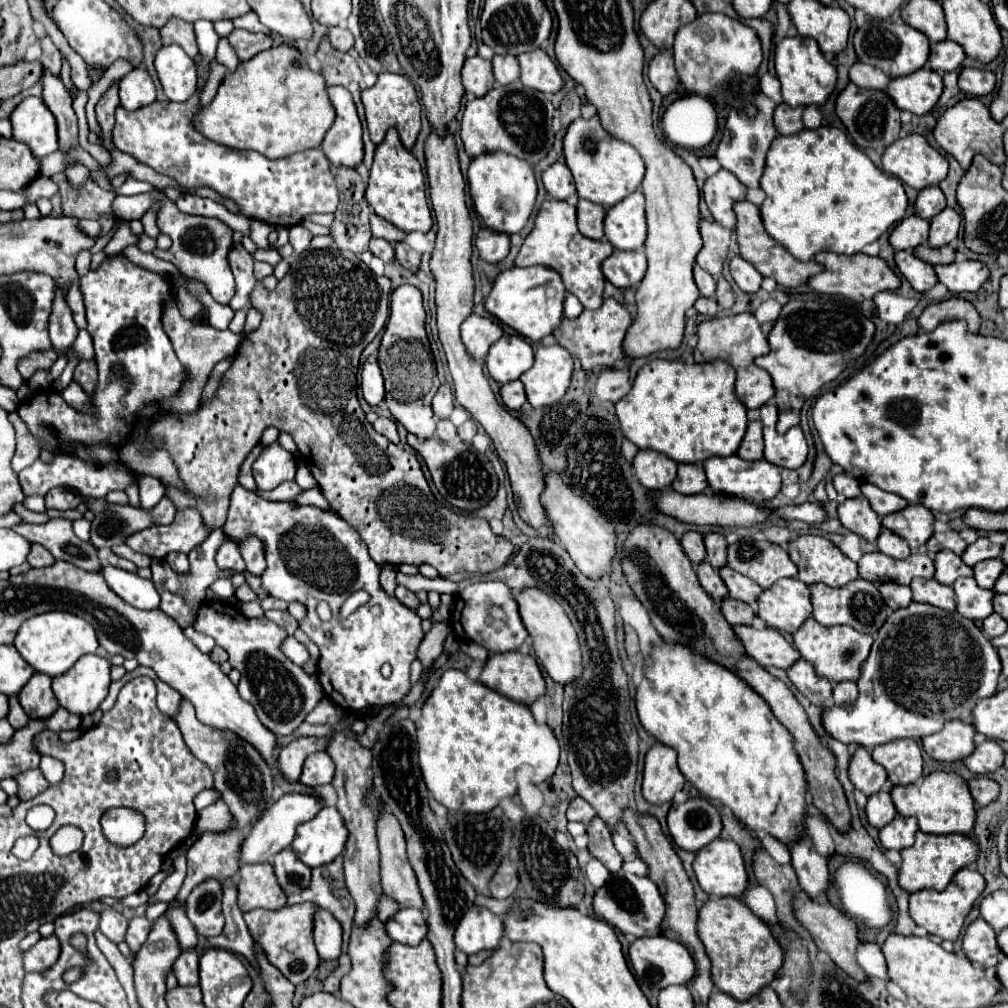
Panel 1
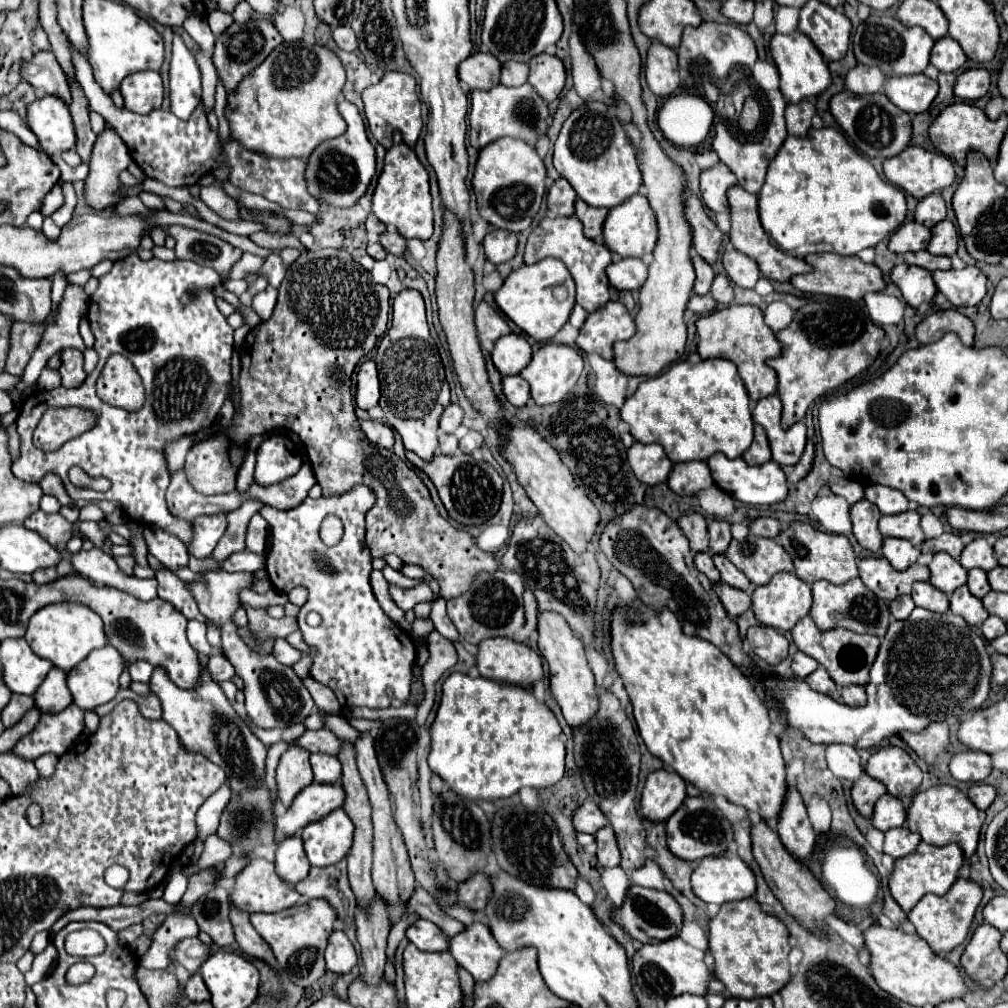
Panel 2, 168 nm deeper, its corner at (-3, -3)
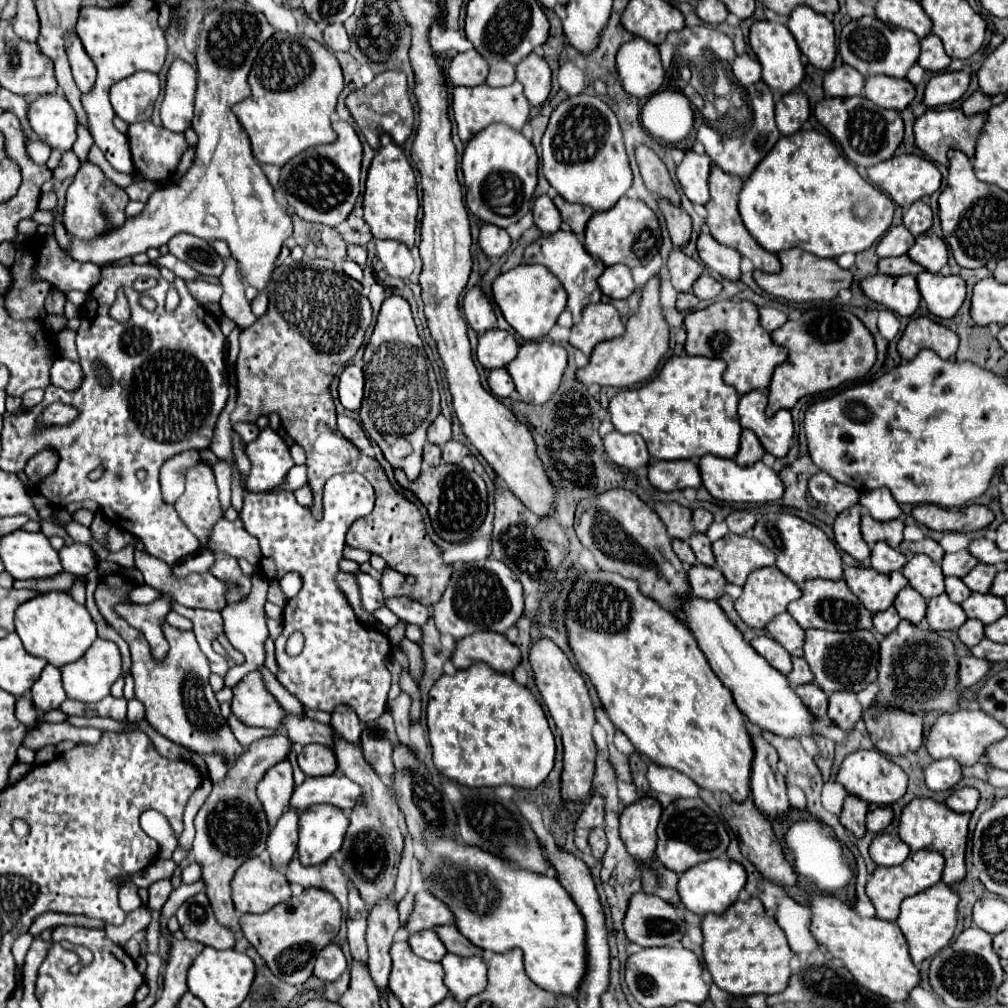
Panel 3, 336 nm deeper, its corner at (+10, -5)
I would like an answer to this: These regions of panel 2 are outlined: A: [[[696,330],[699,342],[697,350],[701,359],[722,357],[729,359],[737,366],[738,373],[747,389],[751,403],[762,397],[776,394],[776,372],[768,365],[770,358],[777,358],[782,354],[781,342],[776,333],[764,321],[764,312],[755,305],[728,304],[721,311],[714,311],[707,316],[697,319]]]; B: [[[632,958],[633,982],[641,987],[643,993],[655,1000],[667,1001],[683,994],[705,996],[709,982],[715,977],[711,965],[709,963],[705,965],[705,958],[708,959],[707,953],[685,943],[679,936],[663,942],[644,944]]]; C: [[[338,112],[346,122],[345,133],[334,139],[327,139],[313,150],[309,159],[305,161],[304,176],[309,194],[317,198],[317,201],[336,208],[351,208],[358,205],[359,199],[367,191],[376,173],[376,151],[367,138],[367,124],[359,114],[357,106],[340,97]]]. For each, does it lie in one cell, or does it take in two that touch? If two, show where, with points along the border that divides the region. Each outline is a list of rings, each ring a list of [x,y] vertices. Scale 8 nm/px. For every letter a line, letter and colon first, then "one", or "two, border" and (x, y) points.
A: one
B: one
C: one

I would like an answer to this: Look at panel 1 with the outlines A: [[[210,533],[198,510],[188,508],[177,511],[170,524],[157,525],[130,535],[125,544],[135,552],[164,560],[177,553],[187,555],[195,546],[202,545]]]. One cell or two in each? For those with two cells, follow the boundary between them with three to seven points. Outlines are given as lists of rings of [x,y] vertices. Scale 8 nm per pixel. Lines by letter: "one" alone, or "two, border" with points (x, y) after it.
A: one

